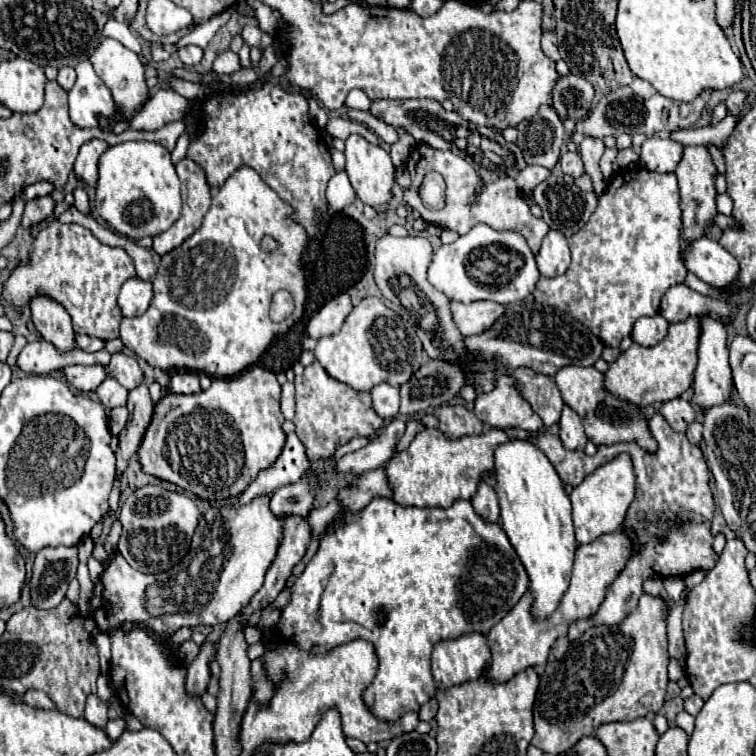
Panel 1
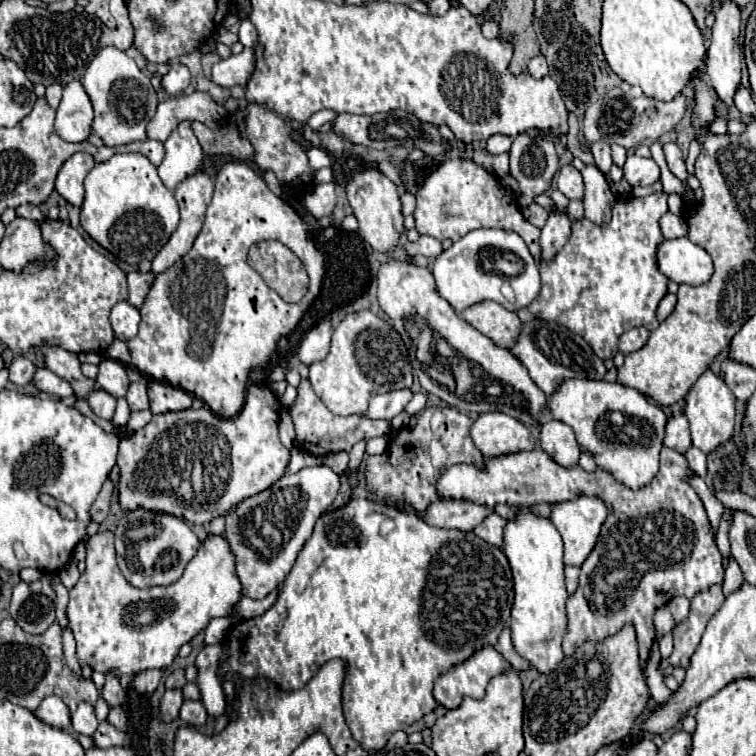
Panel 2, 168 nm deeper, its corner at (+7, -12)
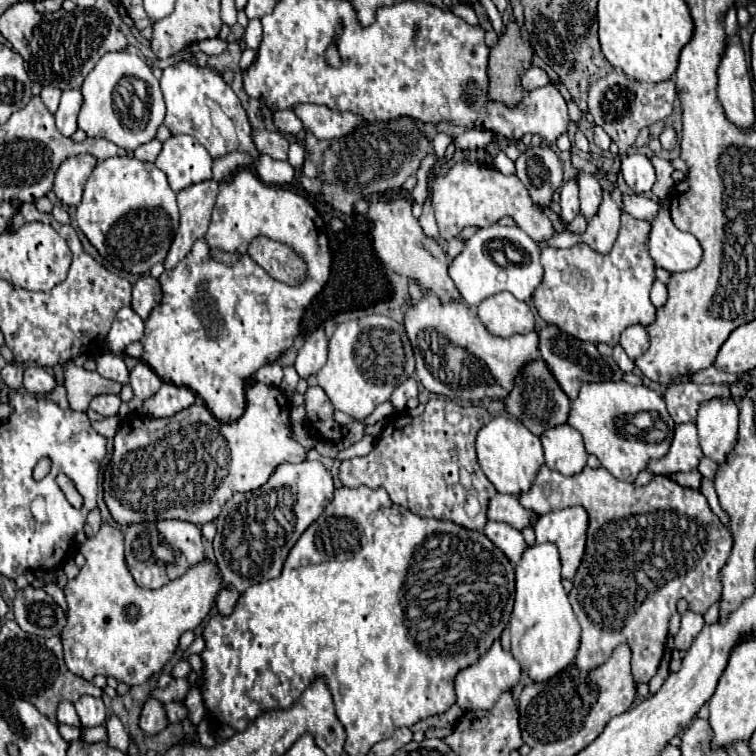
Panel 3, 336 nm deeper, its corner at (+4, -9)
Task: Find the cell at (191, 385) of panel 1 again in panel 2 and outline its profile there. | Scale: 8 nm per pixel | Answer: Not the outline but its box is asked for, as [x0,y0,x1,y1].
[148,382,192,414]

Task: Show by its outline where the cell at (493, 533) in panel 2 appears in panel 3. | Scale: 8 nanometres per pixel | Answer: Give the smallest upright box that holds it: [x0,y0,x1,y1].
[485,521,527,565]

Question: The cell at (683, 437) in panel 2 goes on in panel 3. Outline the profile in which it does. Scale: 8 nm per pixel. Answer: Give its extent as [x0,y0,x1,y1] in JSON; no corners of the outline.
[645,423,703,475]

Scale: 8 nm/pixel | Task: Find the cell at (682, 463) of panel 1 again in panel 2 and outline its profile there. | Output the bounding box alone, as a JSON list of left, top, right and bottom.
[438,448,724,666]

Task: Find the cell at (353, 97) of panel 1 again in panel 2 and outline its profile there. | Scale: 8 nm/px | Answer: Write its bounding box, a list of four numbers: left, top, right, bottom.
[308,110,338,130]

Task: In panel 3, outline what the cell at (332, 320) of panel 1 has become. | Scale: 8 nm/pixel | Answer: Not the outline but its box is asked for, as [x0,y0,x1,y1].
[295,329,327,379]

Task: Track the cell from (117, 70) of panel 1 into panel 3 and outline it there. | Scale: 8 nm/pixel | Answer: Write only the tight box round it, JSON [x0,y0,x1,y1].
[77,51,165,151]

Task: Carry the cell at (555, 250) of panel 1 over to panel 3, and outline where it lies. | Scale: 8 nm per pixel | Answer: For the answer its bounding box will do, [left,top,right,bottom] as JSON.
[561,177,579,223]

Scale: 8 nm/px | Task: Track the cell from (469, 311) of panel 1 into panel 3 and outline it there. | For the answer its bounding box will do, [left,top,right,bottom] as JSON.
[477,293,535,337]

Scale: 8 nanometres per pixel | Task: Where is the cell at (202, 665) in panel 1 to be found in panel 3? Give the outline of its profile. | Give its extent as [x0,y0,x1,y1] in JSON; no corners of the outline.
[139,699,167,737]

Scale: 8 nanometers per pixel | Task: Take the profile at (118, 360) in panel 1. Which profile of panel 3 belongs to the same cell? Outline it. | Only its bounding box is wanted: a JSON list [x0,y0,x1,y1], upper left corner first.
[97,353,129,385]

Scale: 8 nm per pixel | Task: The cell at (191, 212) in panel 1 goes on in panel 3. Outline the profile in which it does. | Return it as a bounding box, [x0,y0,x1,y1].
[163,179,219,269]

